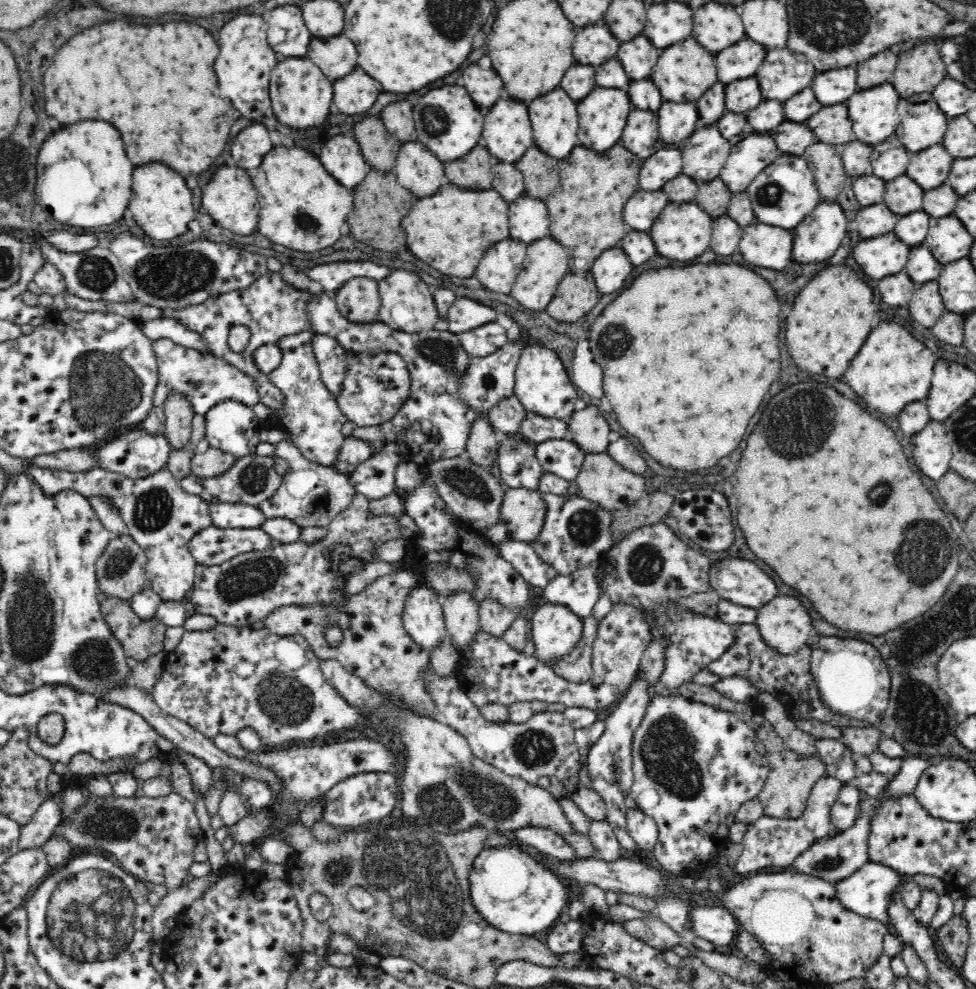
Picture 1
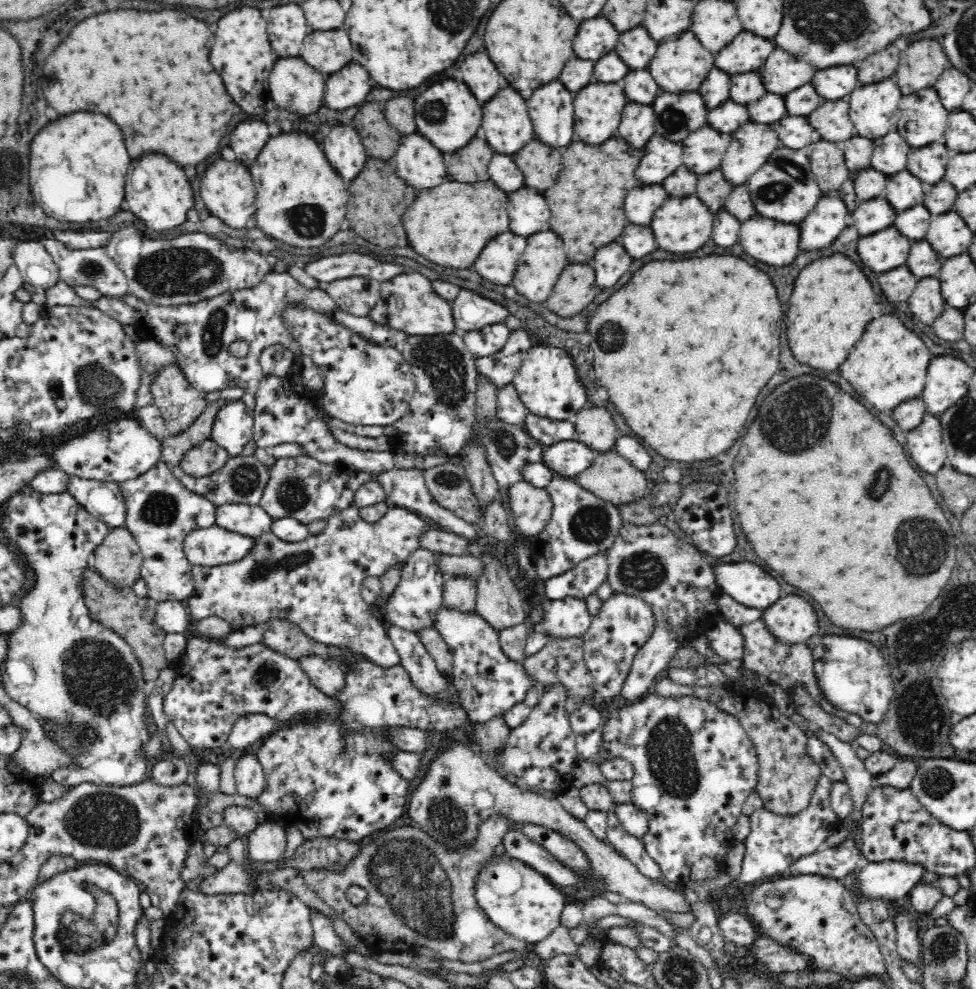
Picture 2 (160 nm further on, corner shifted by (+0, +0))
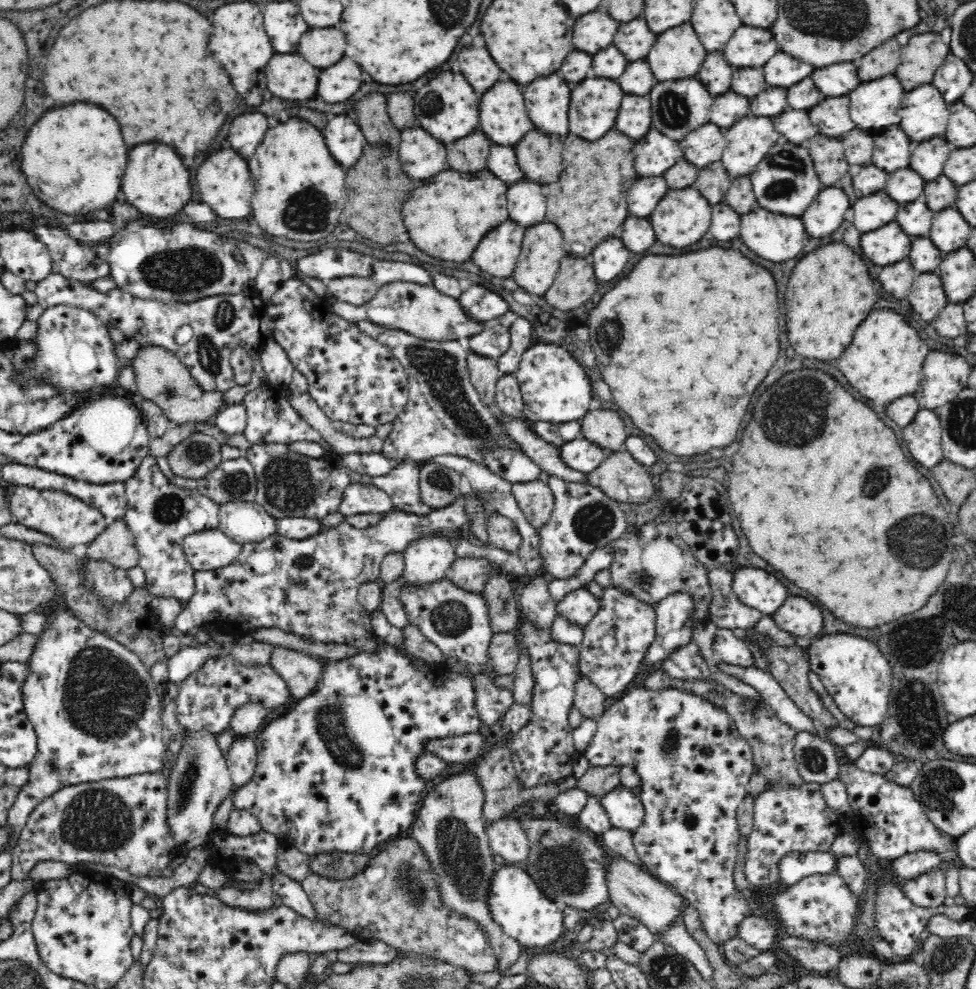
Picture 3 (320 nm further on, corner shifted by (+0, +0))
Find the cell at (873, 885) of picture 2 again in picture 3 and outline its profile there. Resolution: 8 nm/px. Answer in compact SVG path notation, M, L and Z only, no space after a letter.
M916 850L916 852L908 852L908 854L894 859L892 874L903 884L904 880L908 880L912 876L922 875L938 866L943 867L944 860L937 852Z

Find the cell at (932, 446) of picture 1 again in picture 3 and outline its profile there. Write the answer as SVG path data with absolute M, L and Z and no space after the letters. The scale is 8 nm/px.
M920 409L914 420L902 428L902 442L908 446L912 458L932 468L943 459L941 450L941 422L935 411Z

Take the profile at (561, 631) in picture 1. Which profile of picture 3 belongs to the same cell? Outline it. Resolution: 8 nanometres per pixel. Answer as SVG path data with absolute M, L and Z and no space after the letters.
M582 588L568 593L564 600L557 604L556 611L566 620L585 628L598 614L600 606L600 598Z

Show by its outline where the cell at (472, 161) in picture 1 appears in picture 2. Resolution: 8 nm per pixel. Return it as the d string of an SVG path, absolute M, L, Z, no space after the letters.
M474 138L470 140L470 144L466 148L460 148L454 154L446 154L446 168L448 174L458 180L458 182L480 182L480 180L488 180L488 162L492 158L494 150L486 144L486 140L482 138Z

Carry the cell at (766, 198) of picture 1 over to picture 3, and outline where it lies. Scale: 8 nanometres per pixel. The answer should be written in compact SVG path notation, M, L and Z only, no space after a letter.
M778 140L760 161L749 177L758 205L770 212L800 217L812 200L817 198L818 190L824 187L819 176L816 176L814 162L805 146Z

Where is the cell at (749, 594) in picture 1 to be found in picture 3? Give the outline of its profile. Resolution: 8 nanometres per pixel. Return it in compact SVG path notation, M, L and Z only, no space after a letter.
M742 568L734 574L734 595L747 606L772 616L786 602L786 586L760 568Z

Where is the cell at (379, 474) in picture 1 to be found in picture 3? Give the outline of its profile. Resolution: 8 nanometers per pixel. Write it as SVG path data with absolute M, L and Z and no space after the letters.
M372 482L346 486L339 511L345 516L384 514L394 510L392 499Z

